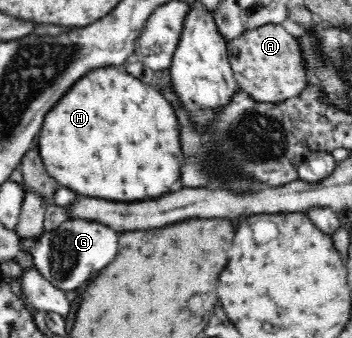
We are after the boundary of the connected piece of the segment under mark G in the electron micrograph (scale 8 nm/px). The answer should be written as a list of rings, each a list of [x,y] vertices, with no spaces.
[[[72,218],[42,234],[32,247],[32,253],[33,264],[45,280],[60,290],[75,290],[114,260],[118,254],[118,234],[100,222]]]

